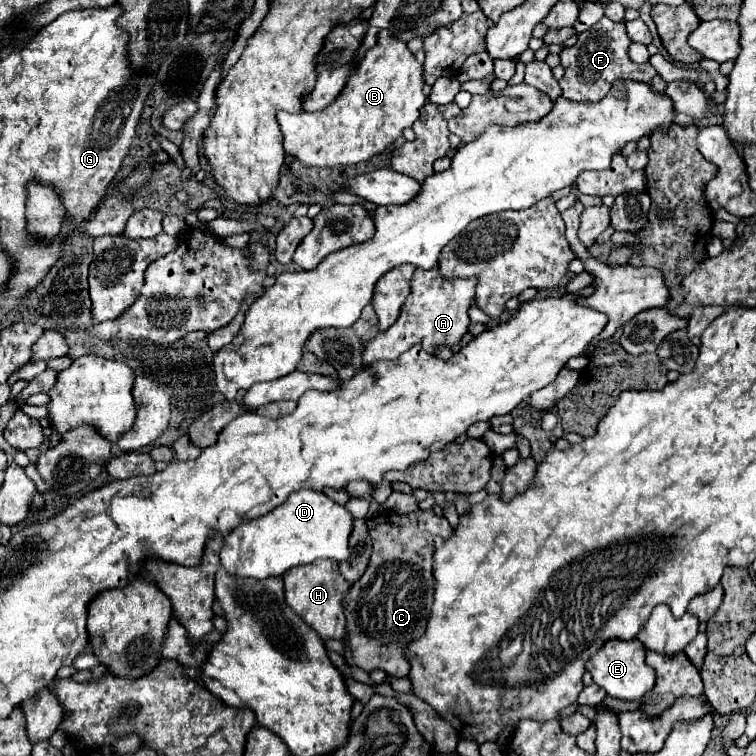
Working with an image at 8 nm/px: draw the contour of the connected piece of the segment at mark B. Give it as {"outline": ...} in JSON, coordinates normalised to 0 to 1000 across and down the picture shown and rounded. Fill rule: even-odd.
{"outline":[[[513,38],[503,41],[500,57],[481,70],[479,78],[471,81],[471,89],[466,91],[460,110],[450,120],[450,126],[439,134],[439,139],[429,142],[429,147],[415,149],[378,149],[368,147],[365,157],[376,176],[378,202],[386,202],[397,216],[405,221],[442,221],[442,218],[471,218],[476,213],[484,213],[500,202],[505,202],[511,194],[516,194],[537,168],[545,168],[545,163],[553,157],[558,139],[563,136],[563,126],[558,123],[561,115],[561,89],[550,81],[548,70],[537,62],[537,57],[519,49]]]}

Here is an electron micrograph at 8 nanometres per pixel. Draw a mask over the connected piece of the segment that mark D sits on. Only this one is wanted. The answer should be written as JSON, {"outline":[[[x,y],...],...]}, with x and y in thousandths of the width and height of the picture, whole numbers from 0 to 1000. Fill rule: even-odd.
{"outline":[[[389,649],[365,676],[349,681],[349,687],[317,692],[312,702],[304,702],[296,710],[291,742],[302,758],[336,766],[376,761],[384,750],[413,745],[415,739],[455,742],[463,737],[460,710],[466,697],[468,692],[458,671],[439,663],[426,649]]]}

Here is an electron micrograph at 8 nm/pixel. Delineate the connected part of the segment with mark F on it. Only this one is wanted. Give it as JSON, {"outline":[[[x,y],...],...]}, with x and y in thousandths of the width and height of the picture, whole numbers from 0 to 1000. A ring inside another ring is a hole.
{"outline":[[[796,22],[783,38],[767,44],[765,54],[741,70],[746,102],[738,107],[738,112],[743,115],[743,126],[751,134],[762,134],[762,136],[791,136],[807,120],[810,110],[817,104],[849,107],[849,110],[857,110],[862,120],[865,118],[878,120],[881,107],[870,102],[862,86],[841,86],[833,81],[831,75],[833,57],[836,54],[828,46],[825,30],[812,30],[804,22]]]}

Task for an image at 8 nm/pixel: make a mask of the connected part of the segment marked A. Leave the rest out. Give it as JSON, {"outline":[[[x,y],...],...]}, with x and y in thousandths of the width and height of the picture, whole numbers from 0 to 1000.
{"outline":[[[579,353],[550,356],[545,366],[542,390],[532,406],[526,425],[508,440],[500,440],[481,462],[481,483],[489,483],[500,475],[521,475],[540,464],[545,456],[556,454],[563,464],[574,467],[577,456],[603,456],[616,440],[622,422],[619,409],[627,396],[630,369],[587,369]]]}

